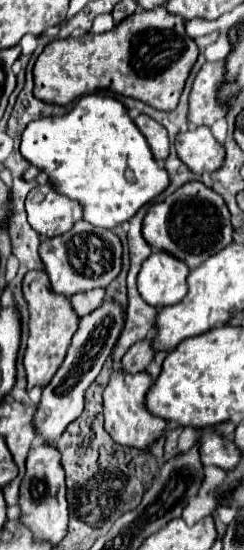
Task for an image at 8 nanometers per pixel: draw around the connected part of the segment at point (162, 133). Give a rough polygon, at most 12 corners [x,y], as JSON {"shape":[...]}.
{"shape":[[146,114],[134,124],[150,144],[156,162],[168,158],[168,132]]}

